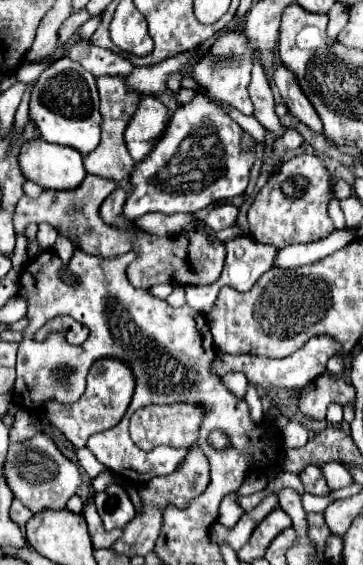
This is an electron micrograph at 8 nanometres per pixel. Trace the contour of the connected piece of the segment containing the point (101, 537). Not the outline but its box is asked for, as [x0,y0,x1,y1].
[84,497,122,549]

